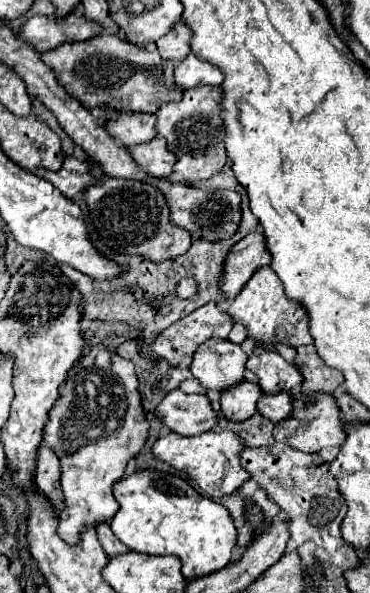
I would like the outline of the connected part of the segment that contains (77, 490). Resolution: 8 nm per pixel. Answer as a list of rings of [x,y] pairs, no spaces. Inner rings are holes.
[[[94,345],[92,351],[84,355],[82,359],[78,359],[68,371],[64,383],[60,385],[60,397],[48,415],[48,423],[44,427],[44,443],[56,455],[48,451],[48,447],[40,447],[38,459],[36,459],[34,481],[36,481],[38,493],[42,493],[52,503],[56,513],[62,511],[58,535],[64,541],[80,543],[80,535],[84,531],[94,529],[98,523],[110,523],[110,519],[116,515],[120,507],[112,495],[112,485],[124,475],[128,461],[140,453],[146,439],[148,439],[148,421],[142,411],[134,365],[122,359],[120,355],[108,351],[104,345]]]

